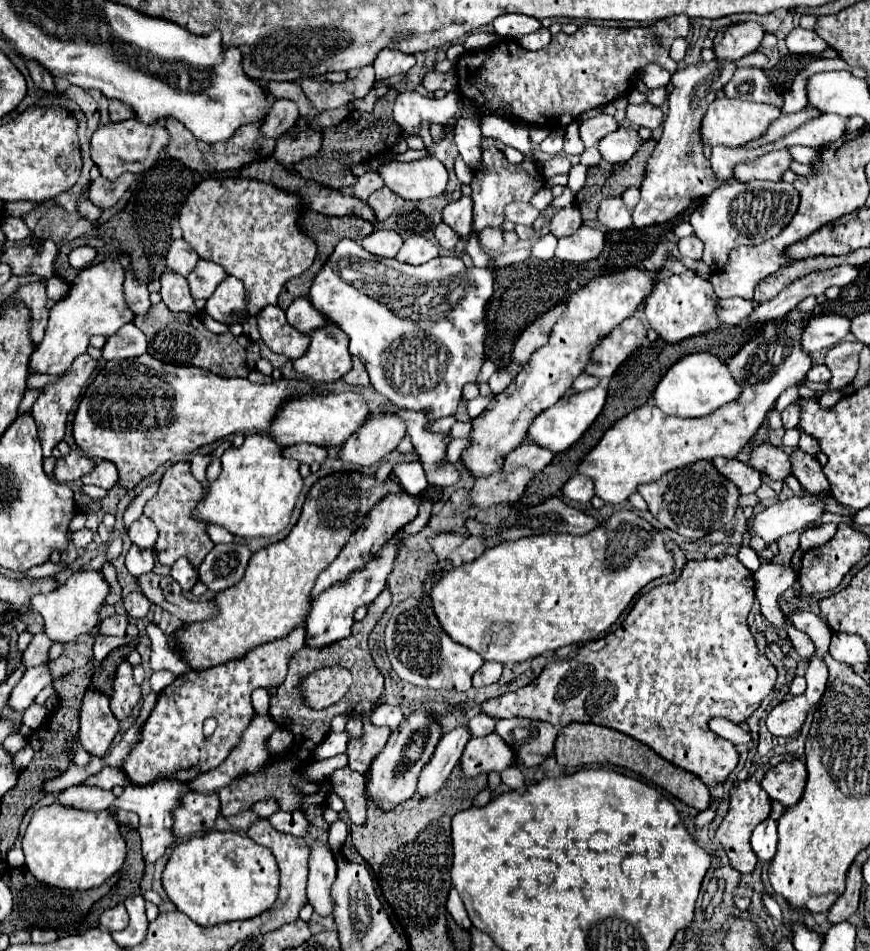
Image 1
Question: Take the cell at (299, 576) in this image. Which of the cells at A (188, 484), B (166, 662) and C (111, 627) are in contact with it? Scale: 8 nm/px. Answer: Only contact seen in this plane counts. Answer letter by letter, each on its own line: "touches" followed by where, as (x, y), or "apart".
A: apart
B: touches (185, 661)
C: apart

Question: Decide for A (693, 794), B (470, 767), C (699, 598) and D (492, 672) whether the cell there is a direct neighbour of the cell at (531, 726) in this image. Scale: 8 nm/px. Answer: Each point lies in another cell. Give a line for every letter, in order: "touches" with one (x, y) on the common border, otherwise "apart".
A: touches (554, 743)
B: touches (509, 745)
C: touches (531, 718)
D: apart

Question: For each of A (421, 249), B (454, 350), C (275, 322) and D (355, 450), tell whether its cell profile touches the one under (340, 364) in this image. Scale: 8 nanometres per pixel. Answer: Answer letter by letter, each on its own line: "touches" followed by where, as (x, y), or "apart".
A: apart
B: touches (344, 334)
C: touches (306, 349)
D: apart

